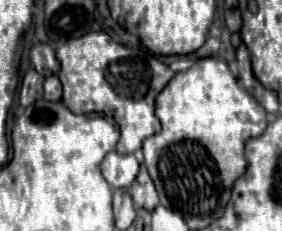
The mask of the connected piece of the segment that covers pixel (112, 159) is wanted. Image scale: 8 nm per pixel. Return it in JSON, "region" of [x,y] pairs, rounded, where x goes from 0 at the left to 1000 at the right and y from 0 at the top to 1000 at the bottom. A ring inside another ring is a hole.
{"region":[[[383,658],[362,701],[362,753],[397,814],[461,814],[489,727],[496,710],[475,667],[426,675],[418,658]]]}

